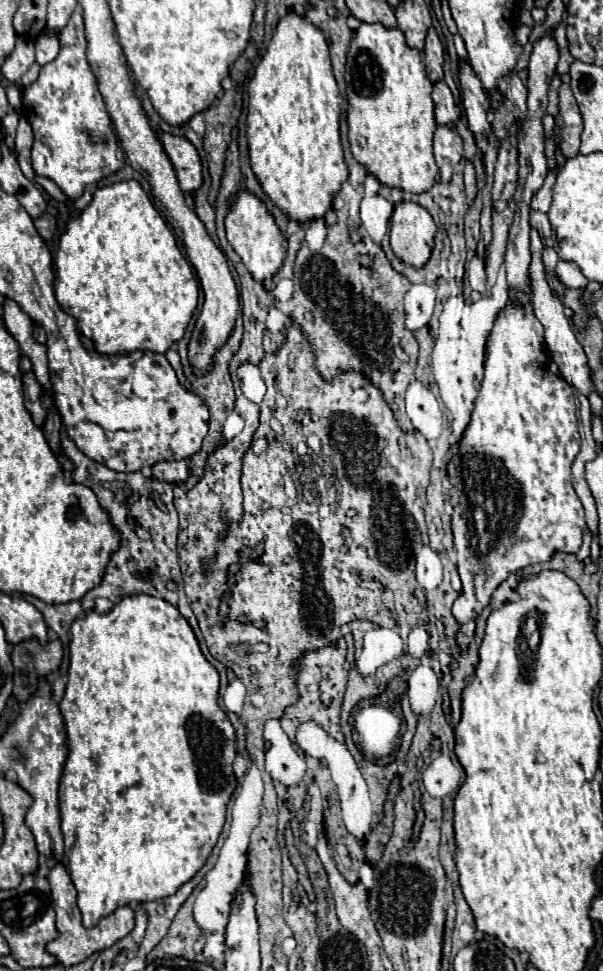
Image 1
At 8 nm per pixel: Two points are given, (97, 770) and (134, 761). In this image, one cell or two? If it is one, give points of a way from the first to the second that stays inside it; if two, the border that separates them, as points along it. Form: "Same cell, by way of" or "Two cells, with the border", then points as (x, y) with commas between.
Same cell, by way of (115, 762)

